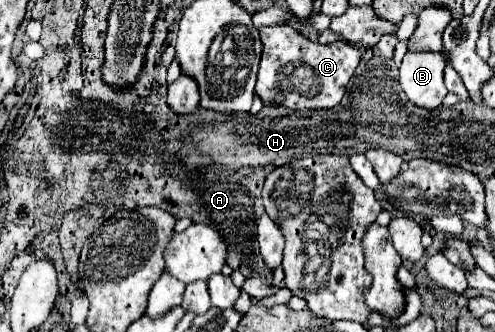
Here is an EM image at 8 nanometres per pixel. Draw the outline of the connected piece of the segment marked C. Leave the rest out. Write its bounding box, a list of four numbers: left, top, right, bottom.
[255,26,361,110]

